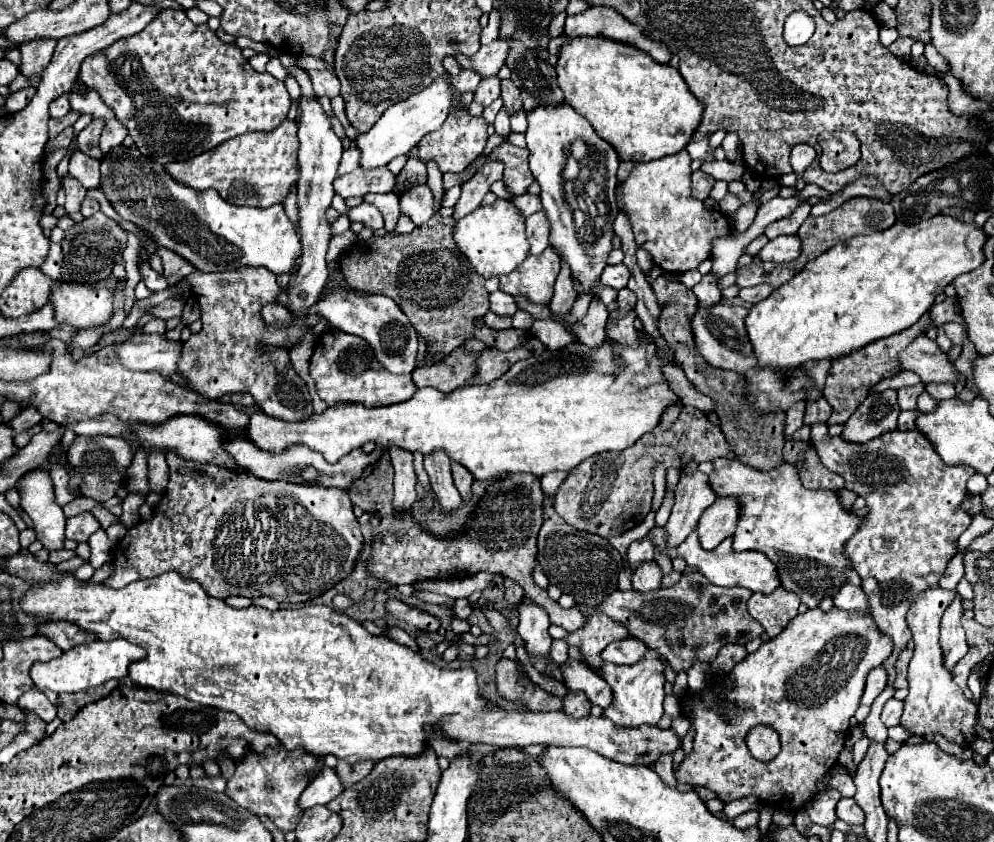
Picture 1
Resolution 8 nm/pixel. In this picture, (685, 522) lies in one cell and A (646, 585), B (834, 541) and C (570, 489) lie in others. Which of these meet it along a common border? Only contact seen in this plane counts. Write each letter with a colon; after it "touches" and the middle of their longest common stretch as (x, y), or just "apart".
A: apart
B: touches (707, 479)
C: touches (689, 461)

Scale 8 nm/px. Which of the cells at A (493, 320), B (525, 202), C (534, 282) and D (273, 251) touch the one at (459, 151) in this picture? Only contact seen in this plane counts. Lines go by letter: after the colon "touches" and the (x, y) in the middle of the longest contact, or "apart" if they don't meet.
A: apart
B: apart
C: apart
D: apart

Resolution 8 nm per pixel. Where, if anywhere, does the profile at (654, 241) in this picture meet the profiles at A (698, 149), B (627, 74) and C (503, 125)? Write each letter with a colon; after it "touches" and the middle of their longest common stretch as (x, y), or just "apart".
A: touches (688, 154)
B: touches (661, 157)
C: apart

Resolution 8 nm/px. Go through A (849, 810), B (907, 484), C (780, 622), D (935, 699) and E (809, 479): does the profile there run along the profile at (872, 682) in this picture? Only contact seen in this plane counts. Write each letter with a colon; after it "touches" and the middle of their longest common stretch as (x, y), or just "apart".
A: apart
B: touches (885, 672)
C: apart
D: apart
E: apart

